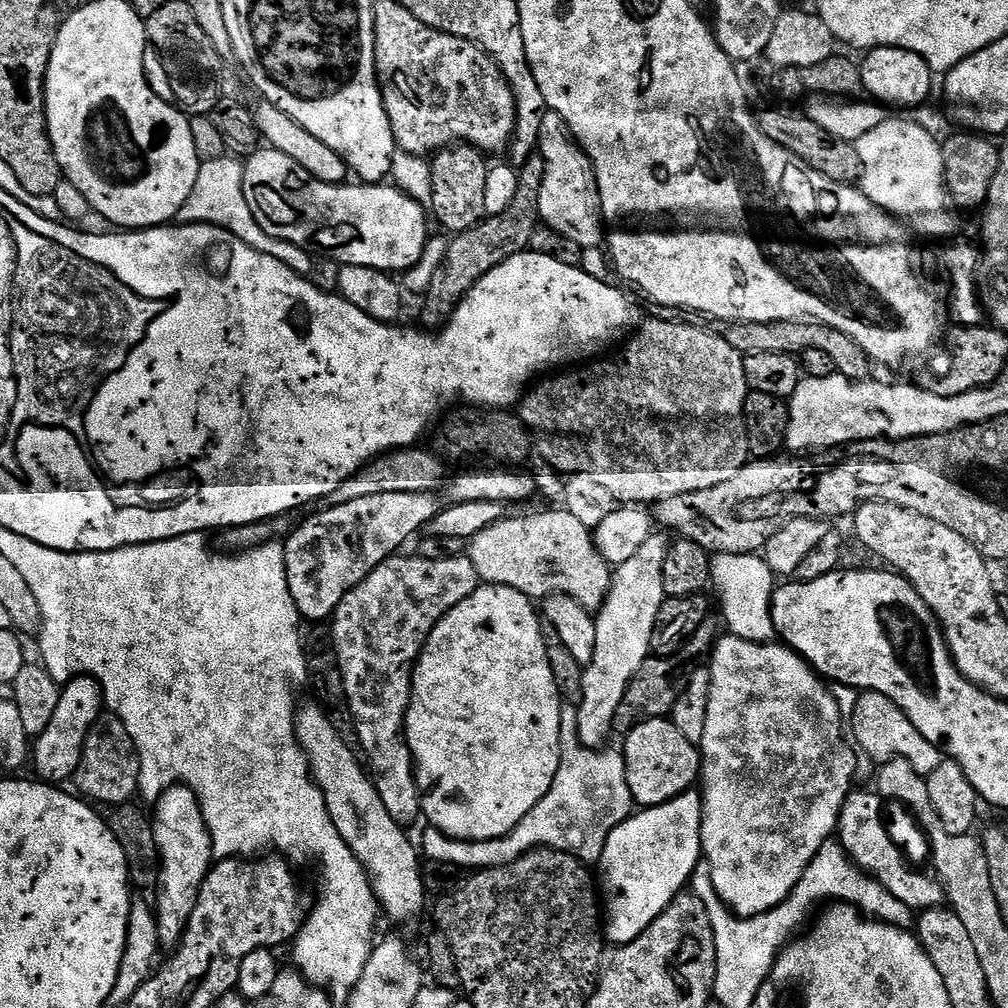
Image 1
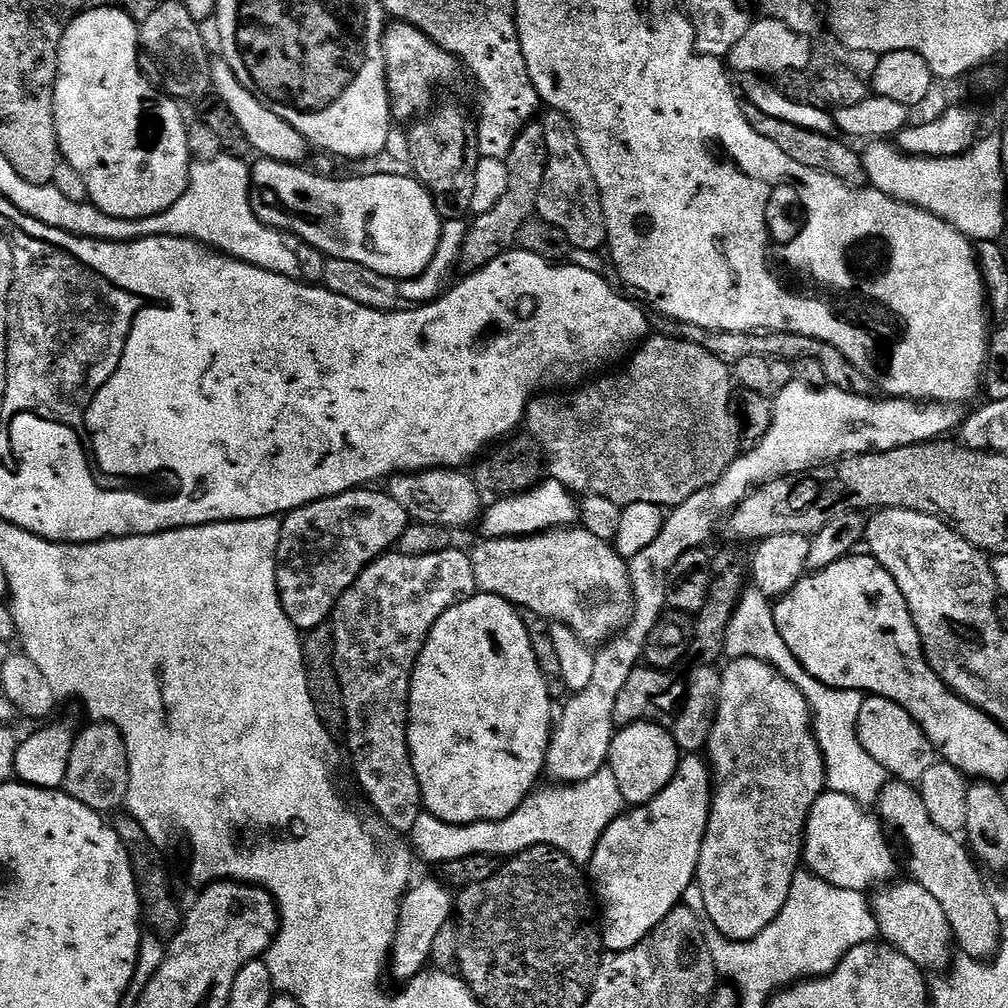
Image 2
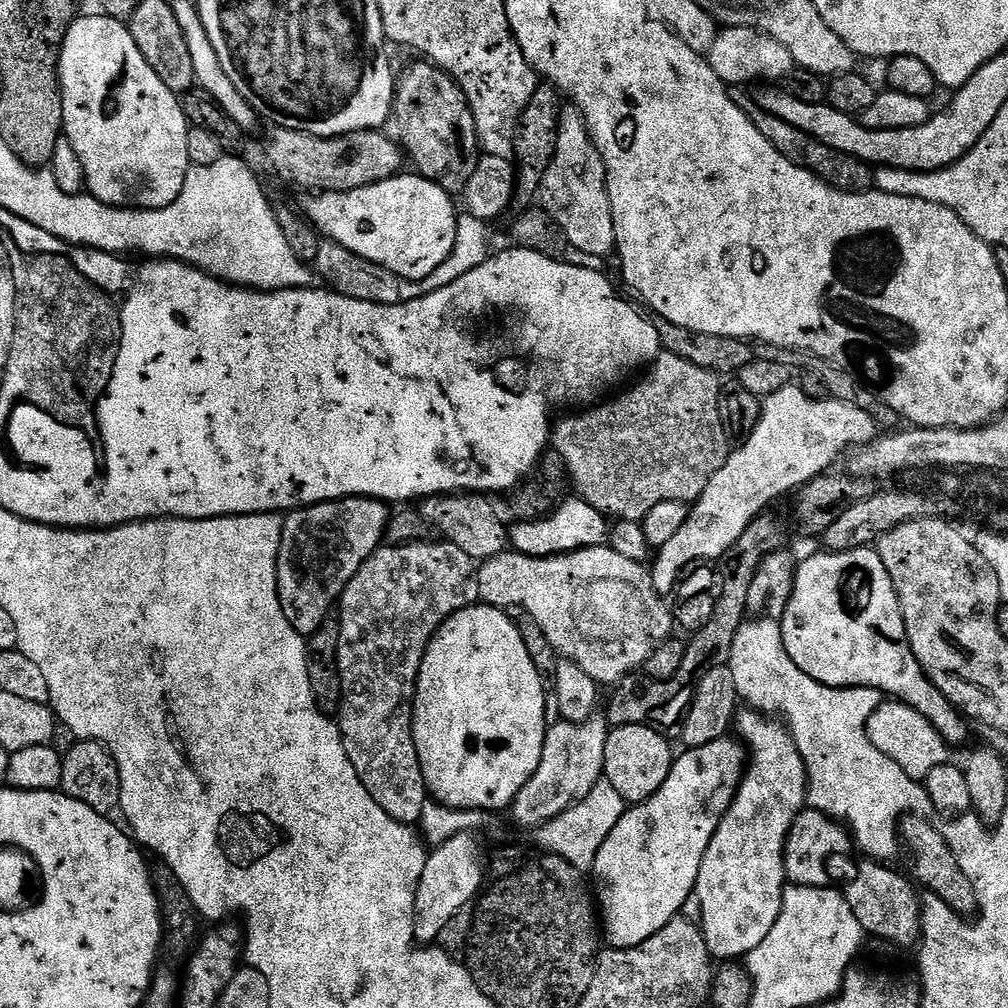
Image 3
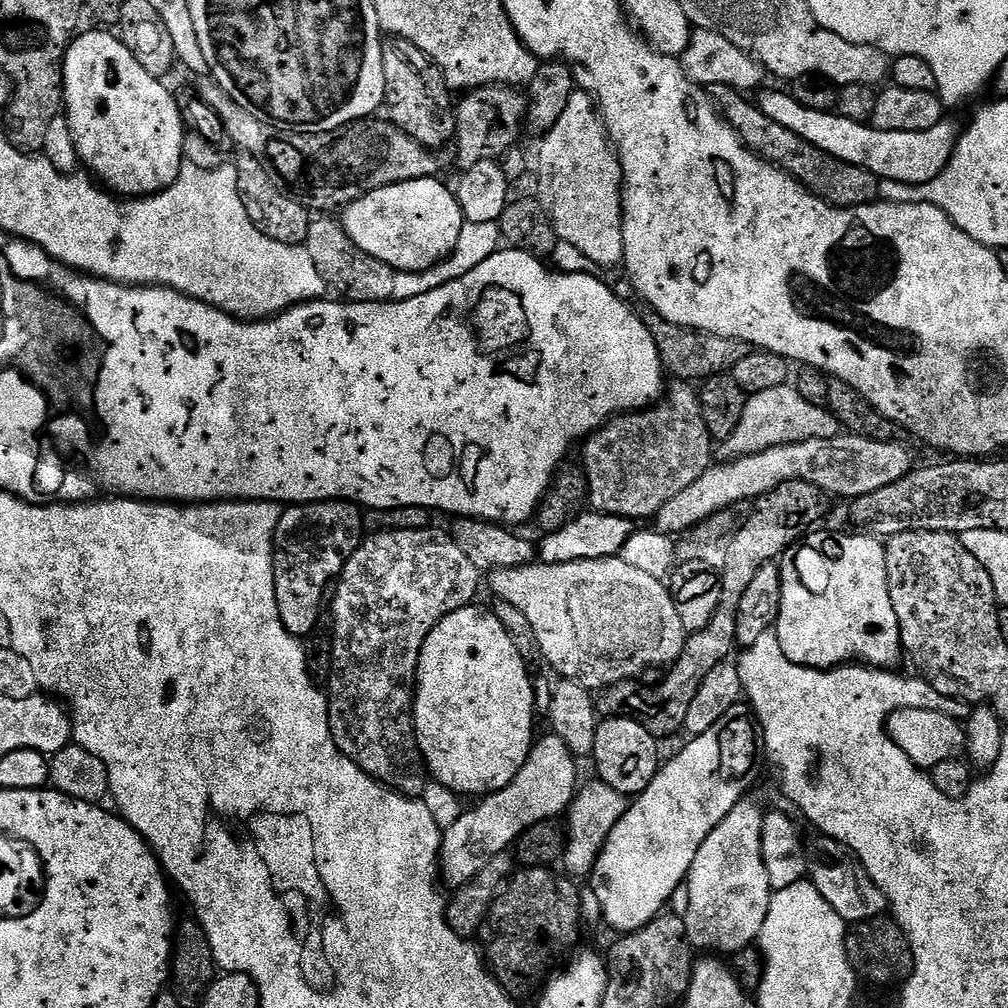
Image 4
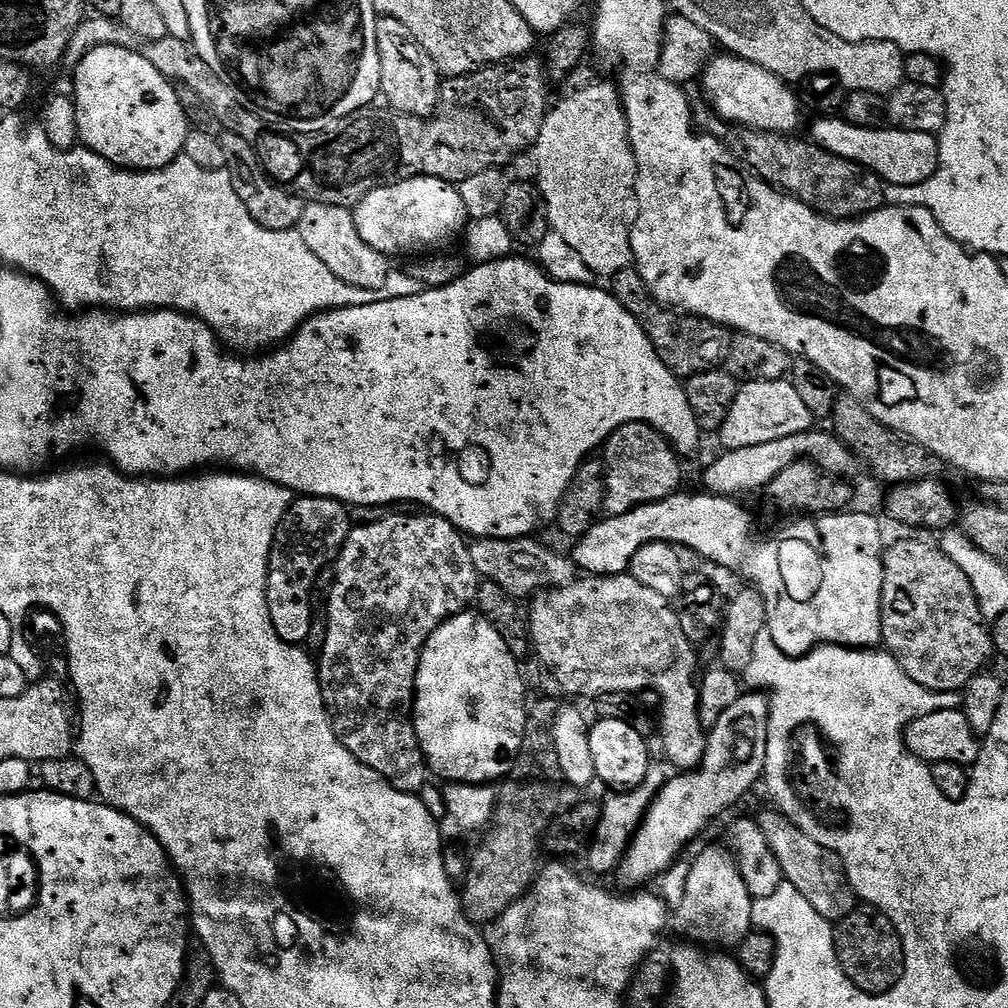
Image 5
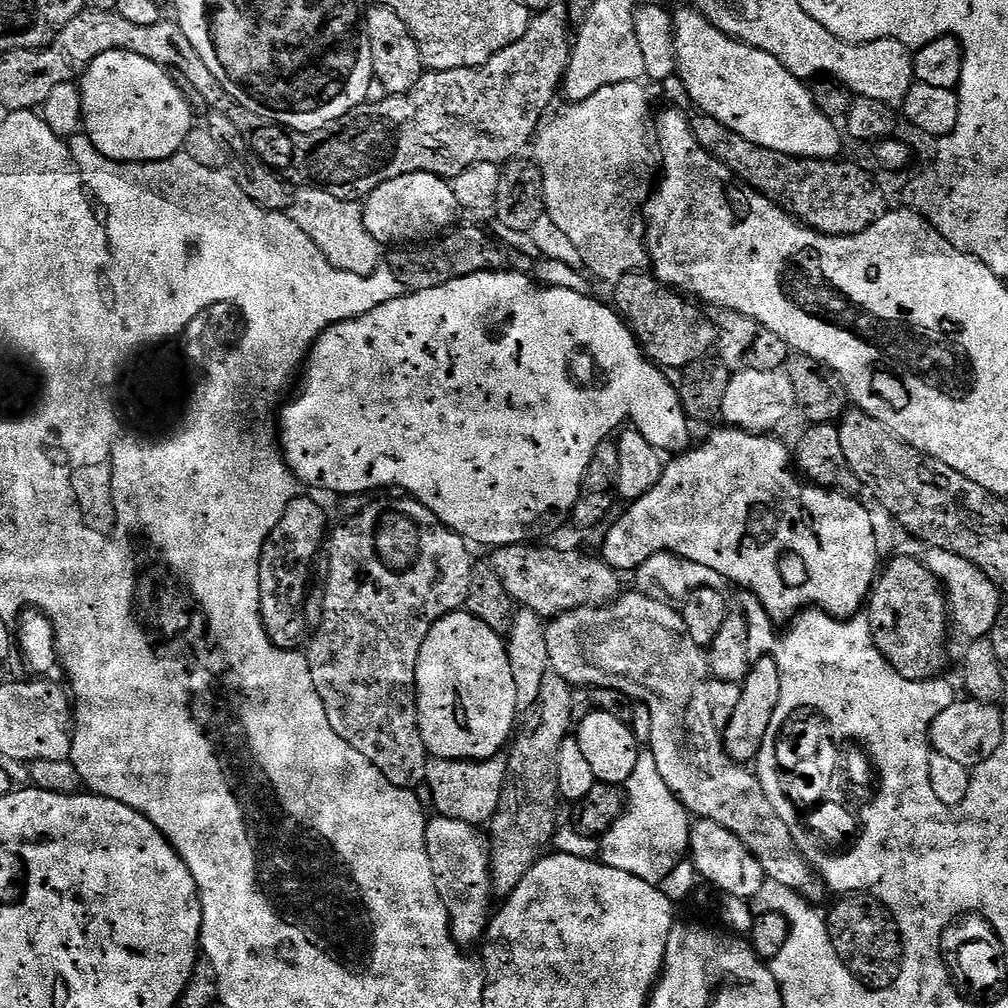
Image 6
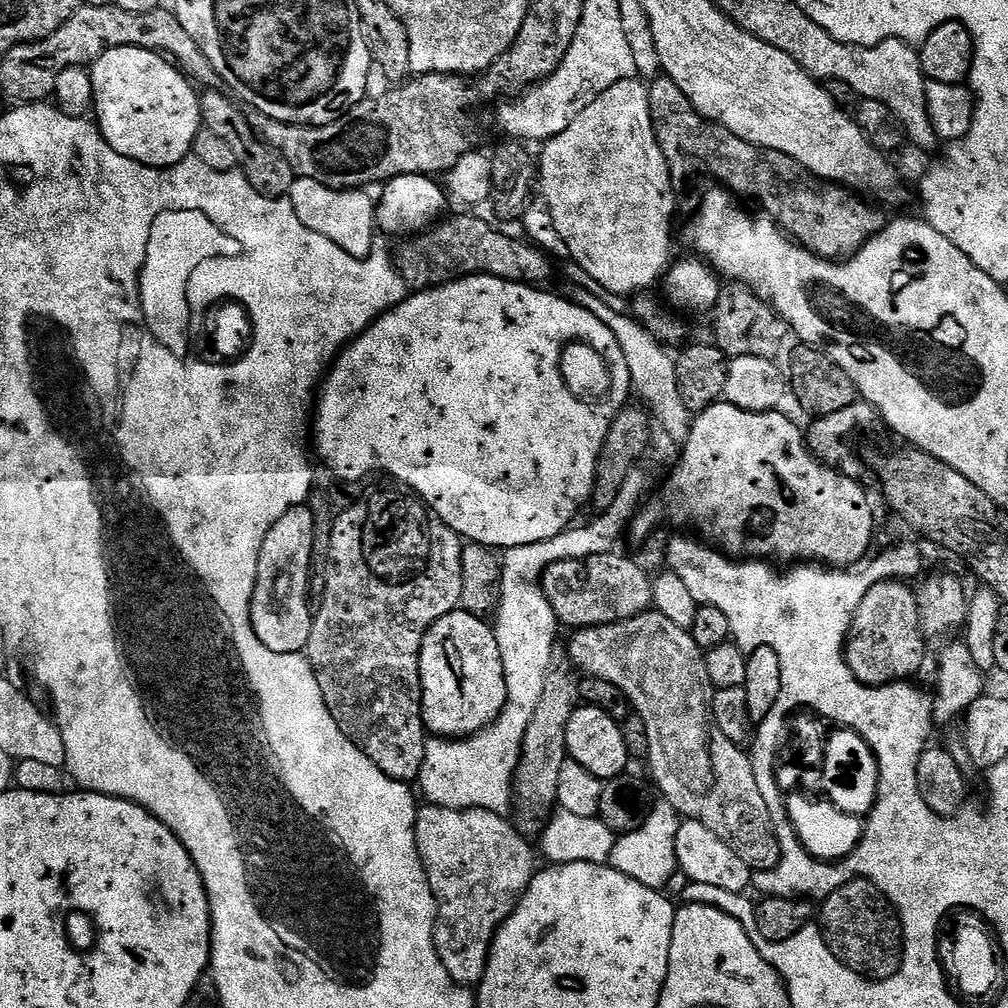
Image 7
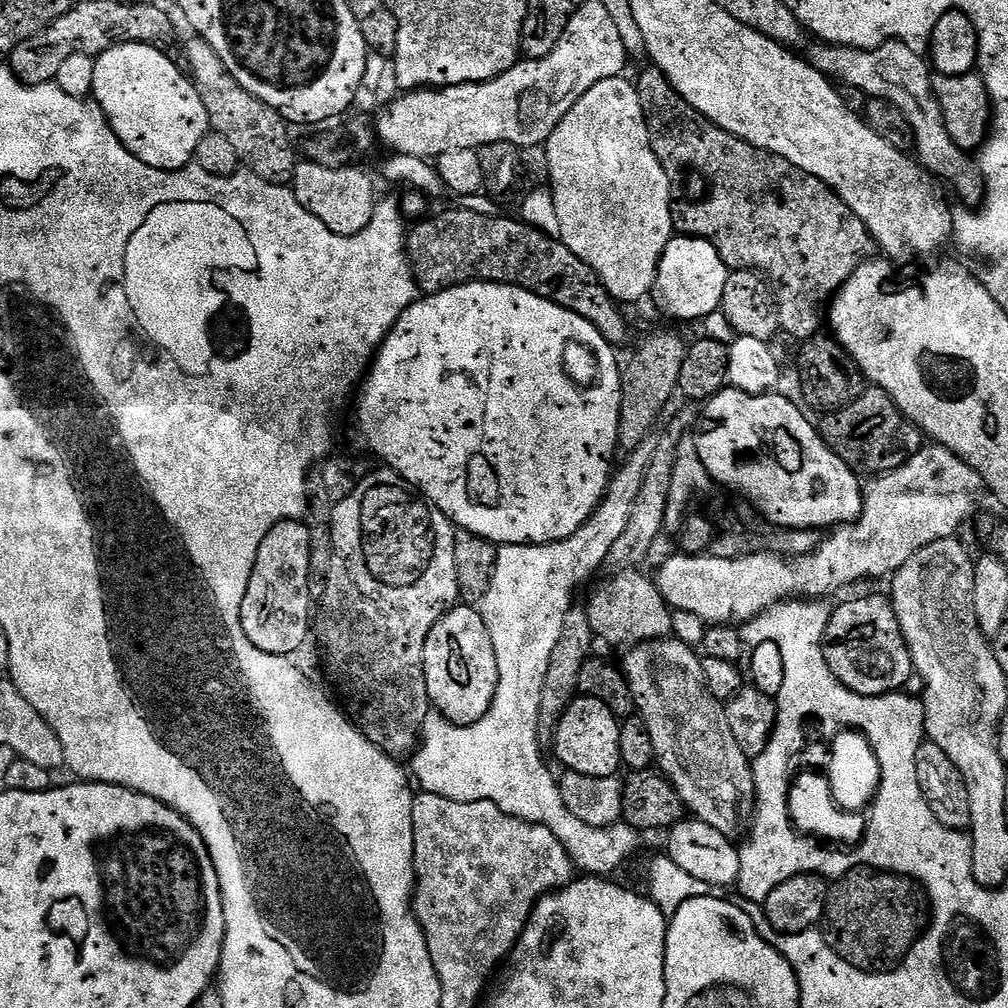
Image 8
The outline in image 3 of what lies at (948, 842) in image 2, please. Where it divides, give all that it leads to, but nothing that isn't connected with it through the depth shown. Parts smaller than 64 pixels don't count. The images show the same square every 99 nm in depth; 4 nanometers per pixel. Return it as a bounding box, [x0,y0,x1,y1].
[898,814,977,914]

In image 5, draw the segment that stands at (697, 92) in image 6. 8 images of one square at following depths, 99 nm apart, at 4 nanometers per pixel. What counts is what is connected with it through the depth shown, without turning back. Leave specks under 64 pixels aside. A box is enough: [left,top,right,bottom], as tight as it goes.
[702,54,800,134]

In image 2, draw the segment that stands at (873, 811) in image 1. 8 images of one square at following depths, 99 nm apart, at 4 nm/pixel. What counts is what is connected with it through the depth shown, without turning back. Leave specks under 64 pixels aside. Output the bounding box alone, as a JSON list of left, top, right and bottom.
[803,790,897,893]

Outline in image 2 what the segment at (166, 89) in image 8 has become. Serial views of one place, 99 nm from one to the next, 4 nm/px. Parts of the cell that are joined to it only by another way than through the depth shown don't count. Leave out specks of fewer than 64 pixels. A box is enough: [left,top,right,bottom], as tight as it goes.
[56,6,194,220]

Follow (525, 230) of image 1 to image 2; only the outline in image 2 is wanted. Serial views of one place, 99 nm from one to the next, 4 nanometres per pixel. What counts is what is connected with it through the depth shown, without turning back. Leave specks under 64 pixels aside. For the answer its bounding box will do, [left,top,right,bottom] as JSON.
[460,122,548,274]

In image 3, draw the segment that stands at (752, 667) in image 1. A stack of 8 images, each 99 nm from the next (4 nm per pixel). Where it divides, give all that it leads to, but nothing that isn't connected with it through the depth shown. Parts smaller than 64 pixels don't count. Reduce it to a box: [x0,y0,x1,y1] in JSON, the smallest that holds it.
[694,710,808,962]

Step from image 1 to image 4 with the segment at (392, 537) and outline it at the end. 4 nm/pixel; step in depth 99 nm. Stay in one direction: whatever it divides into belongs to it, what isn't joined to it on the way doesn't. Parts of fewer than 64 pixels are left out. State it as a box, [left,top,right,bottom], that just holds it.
[272,500,366,638]

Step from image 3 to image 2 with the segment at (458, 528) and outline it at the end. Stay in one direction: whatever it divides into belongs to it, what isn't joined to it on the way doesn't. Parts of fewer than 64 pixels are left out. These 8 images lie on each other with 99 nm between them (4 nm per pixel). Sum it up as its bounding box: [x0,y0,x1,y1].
[386,468,482,530]

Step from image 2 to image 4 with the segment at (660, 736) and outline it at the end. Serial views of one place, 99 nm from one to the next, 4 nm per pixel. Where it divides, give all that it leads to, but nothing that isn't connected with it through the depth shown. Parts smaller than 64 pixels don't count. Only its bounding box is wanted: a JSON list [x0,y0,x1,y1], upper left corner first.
[591,718,662,798]

